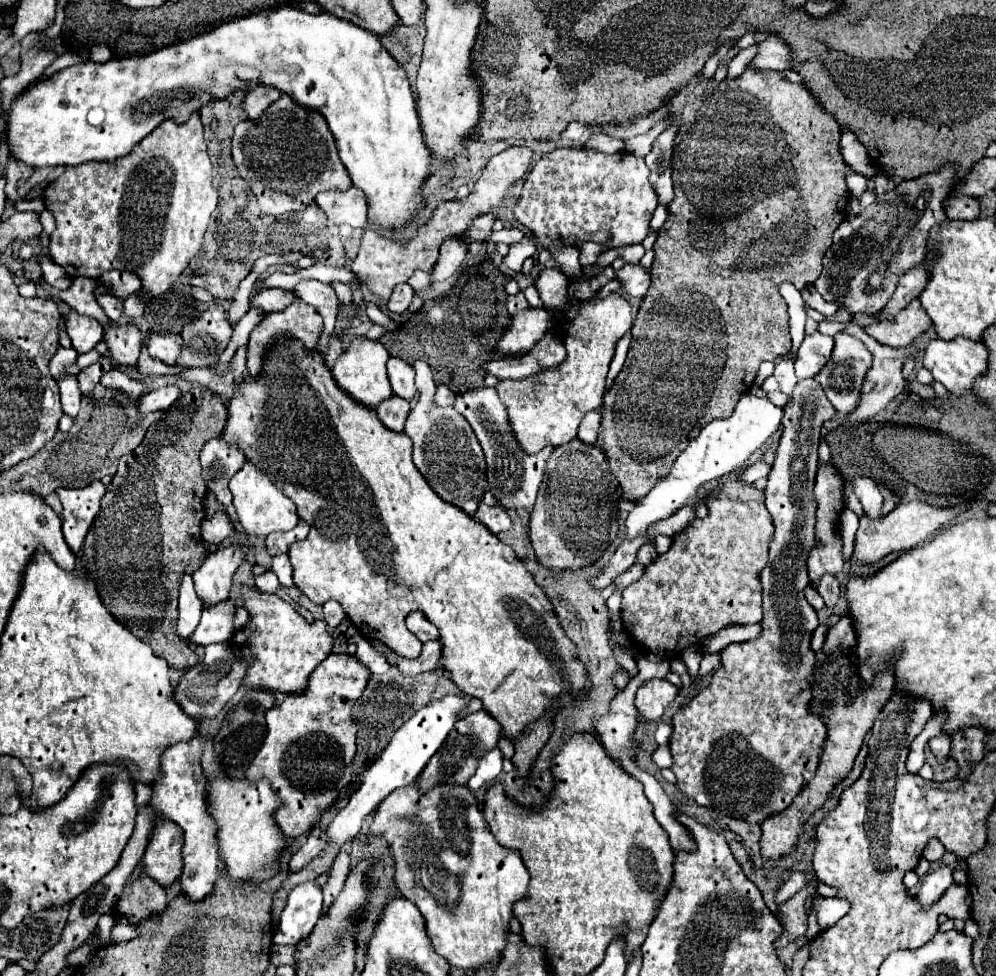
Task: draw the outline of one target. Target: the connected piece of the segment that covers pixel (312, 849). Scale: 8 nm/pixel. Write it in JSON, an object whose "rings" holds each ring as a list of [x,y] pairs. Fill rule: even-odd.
{"rings":[[[307,835],[307,839],[303,841],[301,849],[295,853],[295,857],[291,857],[289,861],[289,869],[291,873],[297,873],[301,867],[305,867],[313,857],[317,857],[323,851],[323,839],[317,835]]]}

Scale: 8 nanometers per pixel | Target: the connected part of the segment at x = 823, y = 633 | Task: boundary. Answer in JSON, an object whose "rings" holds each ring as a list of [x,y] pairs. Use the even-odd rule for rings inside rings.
{"rings":[[[833,613],[825,623],[821,623],[821,625],[815,629],[813,639],[811,639],[811,647],[813,647],[813,649],[823,649],[823,643],[825,643],[825,637],[827,637],[829,629],[831,629],[839,619],[841,619],[841,615],[839,615],[839,613]]]}

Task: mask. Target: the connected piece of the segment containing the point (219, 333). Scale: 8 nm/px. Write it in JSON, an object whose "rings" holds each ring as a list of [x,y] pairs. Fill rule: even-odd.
{"rings":[[[215,303],[207,309],[201,317],[191,321],[181,337],[183,337],[183,351],[179,357],[179,365],[187,367],[213,367],[219,355],[225,351],[231,339],[233,327],[227,321],[225,309]]]}

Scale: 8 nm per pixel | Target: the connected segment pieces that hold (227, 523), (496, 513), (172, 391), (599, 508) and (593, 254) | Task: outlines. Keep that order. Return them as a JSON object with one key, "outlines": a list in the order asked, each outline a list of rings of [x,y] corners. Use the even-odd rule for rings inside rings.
{"outlines":[[[[215,513],[211,519],[205,519],[201,525],[203,541],[210,544],[221,543],[225,537],[229,537],[231,531],[233,531],[233,523],[227,513]]],[[[481,505],[479,511],[475,513],[475,519],[483,525],[487,525],[487,529],[493,533],[493,535],[499,535],[503,531],[507,531],[511,527],[511,519],[507,513],[503,513],[499,507],[487,507],[487,505]]],[[[175,385],[153,389],[151,393],[147,393],[147,395],[143,395],[139,399],[139,403],[137,403],[139,417],[145,417],[147,413],[153,413],[153,411],[165,411],[165,409],[169,409],[177,401],[179,393],[181,391]]],[[[579,439],[555,447],[547,459],[545,479],[529,519],[529,539],[541,565],[553,575],[563,571],[581,571],[593,565],[607,547],[619,539],[619,487],[605,465],[605,455]]],[[[585,243],[581,247],[581,265],[593,265],[597,261],[597,255],[601,255],[601,247],[597,243]]]]}

